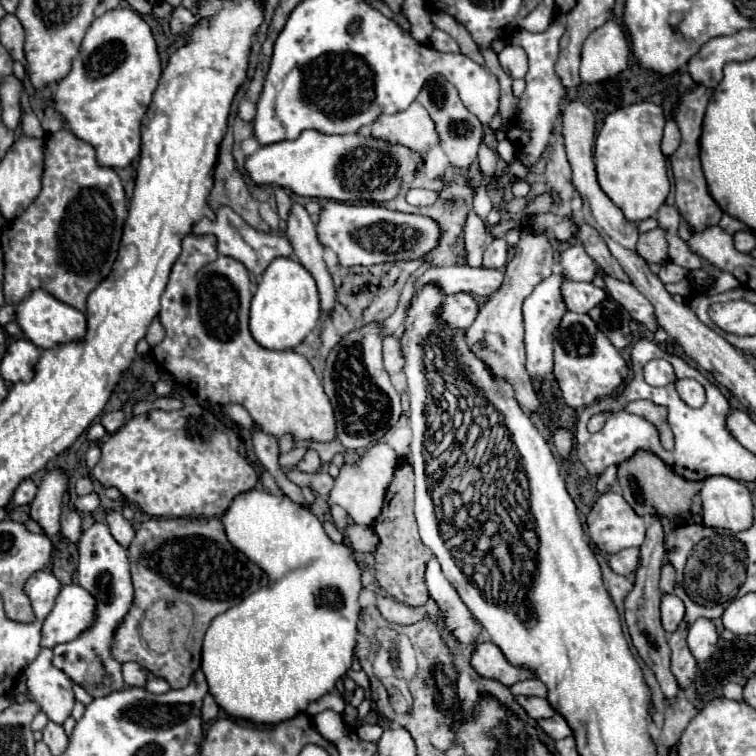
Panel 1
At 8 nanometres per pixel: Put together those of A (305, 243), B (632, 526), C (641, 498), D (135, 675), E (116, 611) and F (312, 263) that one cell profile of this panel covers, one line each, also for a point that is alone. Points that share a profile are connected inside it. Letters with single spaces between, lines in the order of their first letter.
A F
B
C
D
E

